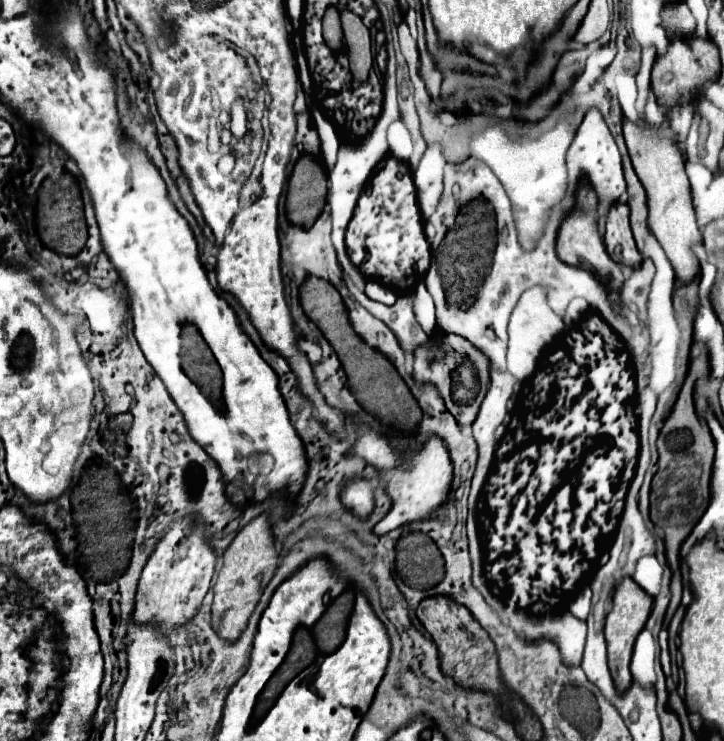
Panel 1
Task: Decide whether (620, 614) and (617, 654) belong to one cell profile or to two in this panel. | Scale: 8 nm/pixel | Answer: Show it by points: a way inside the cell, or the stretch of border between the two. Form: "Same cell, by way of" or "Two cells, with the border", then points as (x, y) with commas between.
Same cell, by way of (622, 634)

